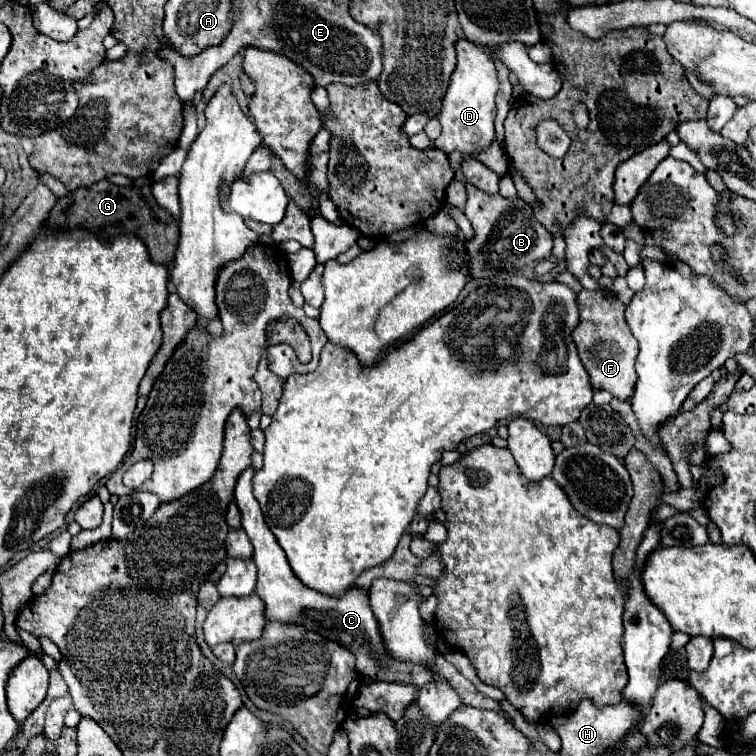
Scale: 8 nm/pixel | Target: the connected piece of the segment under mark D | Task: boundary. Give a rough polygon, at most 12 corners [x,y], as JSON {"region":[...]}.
{"region":[[456,41],[434,145],[464,155],[494,141],[492,55]]}

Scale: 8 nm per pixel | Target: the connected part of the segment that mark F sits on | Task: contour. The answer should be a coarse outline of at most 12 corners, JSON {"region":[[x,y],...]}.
{"region":[[604,289],[576,295],[572,331],[592,387],[628,401],[638,341],[624,303]]}

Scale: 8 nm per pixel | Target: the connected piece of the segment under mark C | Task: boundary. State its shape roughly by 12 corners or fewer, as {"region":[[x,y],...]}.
{"region":[[240,473],[234,499],[254,545],[268,621],[294,623],[356,655],[362,675],[422,687],[430,669],[384,651],[368,591],[306,589]]}

